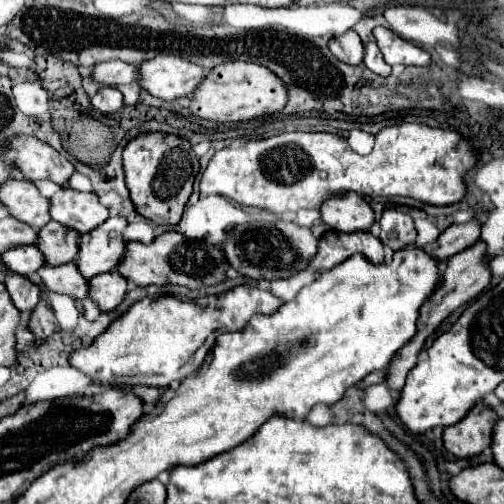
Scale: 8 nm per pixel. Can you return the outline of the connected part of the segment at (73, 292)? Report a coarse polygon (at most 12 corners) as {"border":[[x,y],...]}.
{"border":[[74,263],[44,265],[38,275],[48,291],[78,301],[88,297],[88,281]]}

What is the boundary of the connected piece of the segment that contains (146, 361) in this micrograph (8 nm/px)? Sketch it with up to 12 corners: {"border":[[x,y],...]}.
{"border":[[216,295],[146,297],[74,369],[100,385],[171,382],[216,335]]}

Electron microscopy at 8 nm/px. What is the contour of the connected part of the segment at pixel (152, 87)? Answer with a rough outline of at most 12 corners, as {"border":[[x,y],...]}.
{"border":[[178,53],[140,65],[154,97],[192,97],[206,71]]}

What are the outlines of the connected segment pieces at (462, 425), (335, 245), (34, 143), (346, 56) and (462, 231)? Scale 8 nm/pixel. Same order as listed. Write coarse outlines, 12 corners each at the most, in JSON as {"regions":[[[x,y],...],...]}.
{"regions":[[[478,403],[444,429],[444,447],[458,459],[480,455],[498,421]],[[326,231],[310,265],[332,269],[354,253],[384,261],[370,231]],[[12,137],[12,163],[30,181],[64,187],[66,157],[36,137]],[[346,31],[330,39],[332,55],[360,65],[364,45],[358,33]],[[480,223],[450,225],[424,251],[446,261],[474,245]]]}

